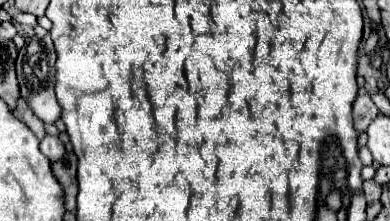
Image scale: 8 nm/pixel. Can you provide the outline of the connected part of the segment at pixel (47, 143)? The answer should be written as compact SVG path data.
M47 134L47 136L41 140L41 152L49 158L49 162L57 162L57 160L61 160L61 158L65 156L65 146L61 144L59 138Z

